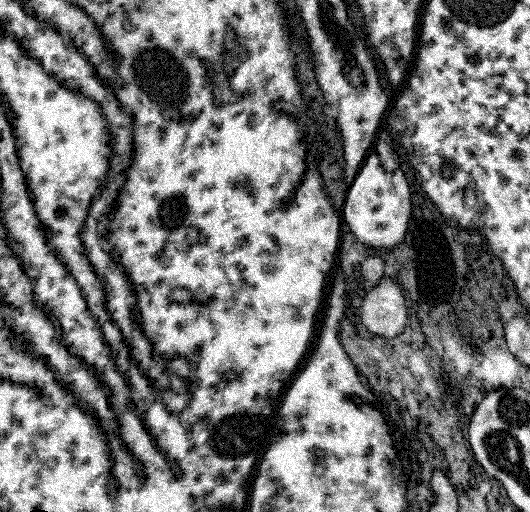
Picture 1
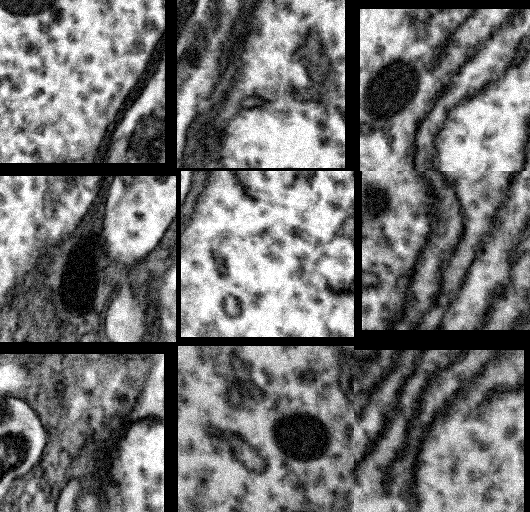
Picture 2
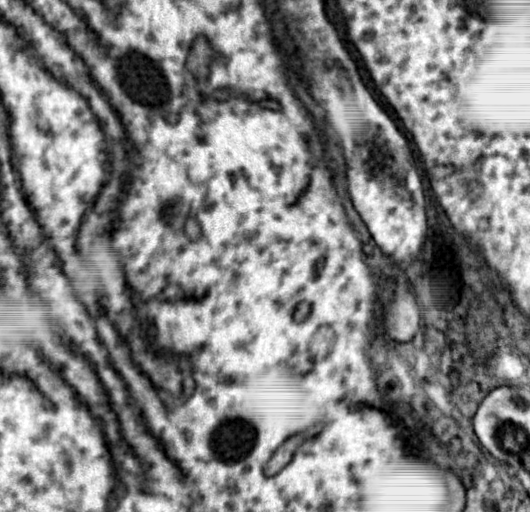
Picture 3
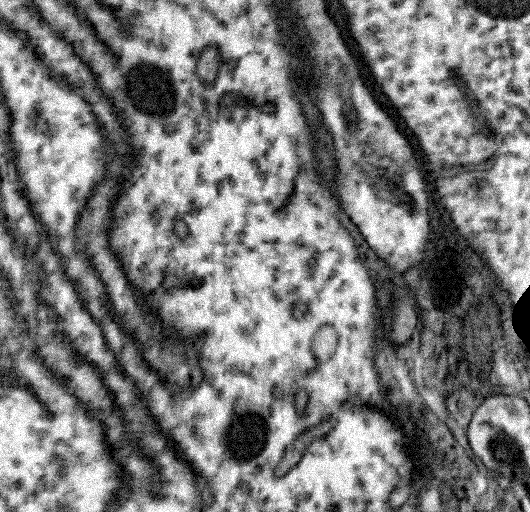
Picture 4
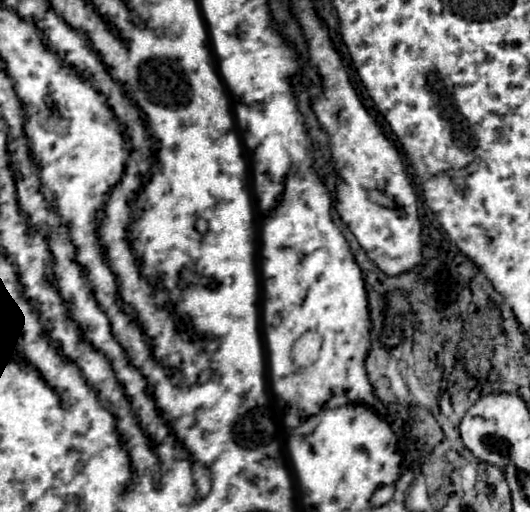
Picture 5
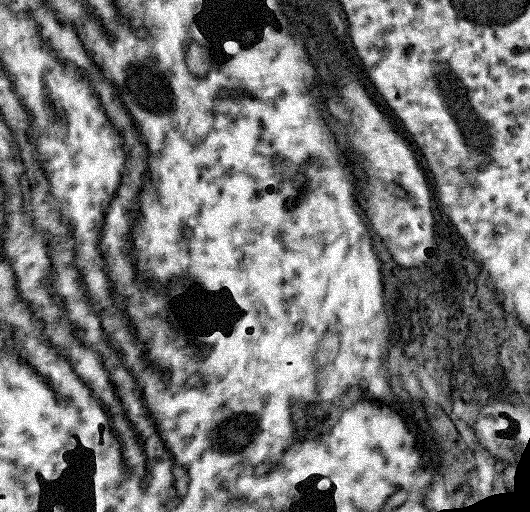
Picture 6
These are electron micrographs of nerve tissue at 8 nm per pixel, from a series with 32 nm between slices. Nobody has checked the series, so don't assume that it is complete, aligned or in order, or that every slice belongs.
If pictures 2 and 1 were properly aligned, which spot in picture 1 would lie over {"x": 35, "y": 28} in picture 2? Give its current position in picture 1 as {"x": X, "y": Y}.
{"x": 470, "y": 38}

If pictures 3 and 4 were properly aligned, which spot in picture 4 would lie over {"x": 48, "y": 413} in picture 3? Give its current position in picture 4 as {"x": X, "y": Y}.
{"x": 44, "y": 421}

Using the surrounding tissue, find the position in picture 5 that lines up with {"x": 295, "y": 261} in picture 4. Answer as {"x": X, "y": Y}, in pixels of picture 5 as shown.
{"x": 280, "y": 265}

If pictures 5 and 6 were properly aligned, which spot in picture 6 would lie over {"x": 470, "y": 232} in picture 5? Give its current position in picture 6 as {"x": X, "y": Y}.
{"x": 478, "y": 227}

